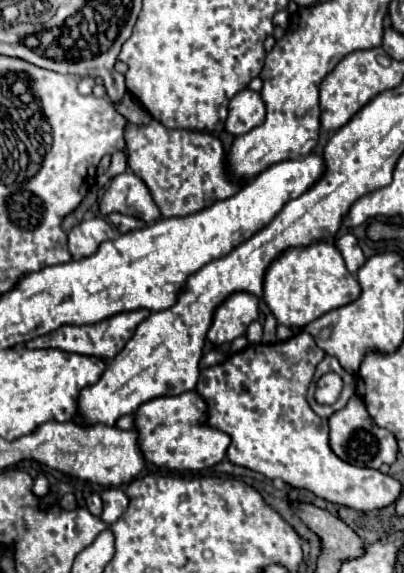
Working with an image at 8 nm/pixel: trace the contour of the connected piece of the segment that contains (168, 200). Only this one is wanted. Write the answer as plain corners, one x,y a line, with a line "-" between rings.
150,120
144,126
128,122
124,128
124,140
128,166
148,186
156,206
162,212
162,218
200,212
212,206
216,200
230,198
242,188
242,184
230,178
226,172
226,152
222,142
212,134
194,130
168,130
160,122

